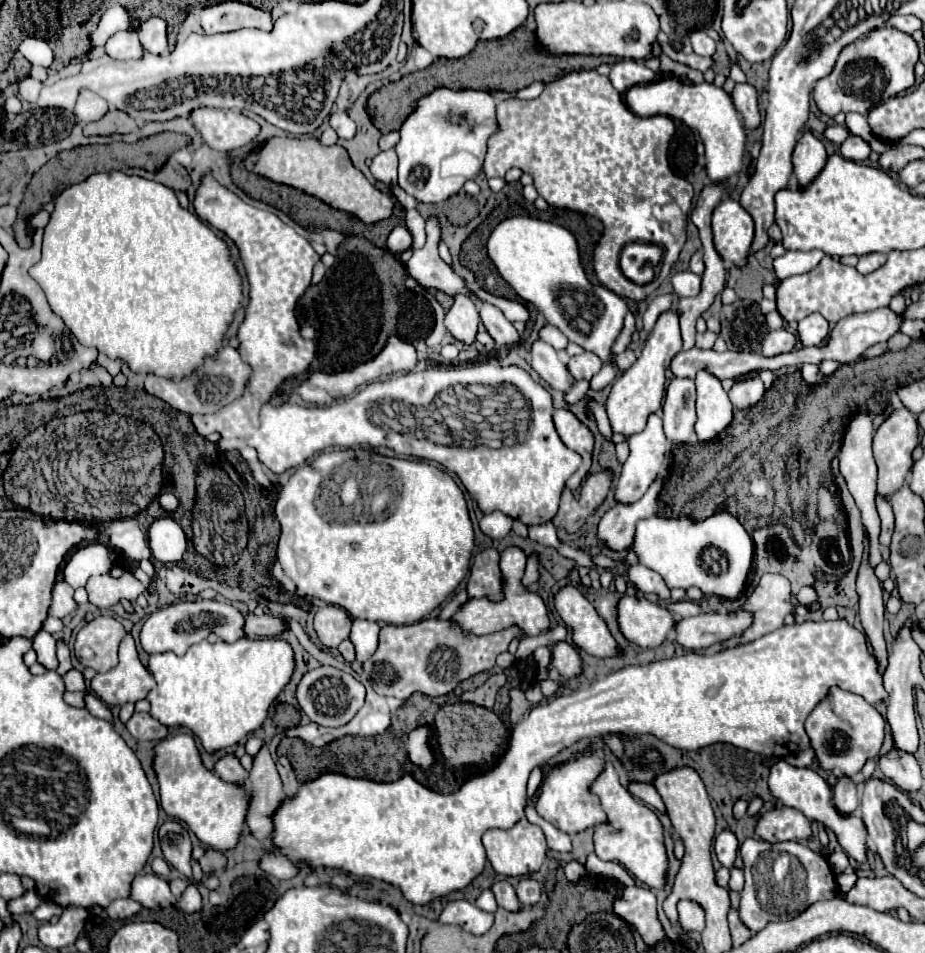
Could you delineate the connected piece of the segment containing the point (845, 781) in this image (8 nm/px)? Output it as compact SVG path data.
M839 777L833 787L833 801L841 813L853 813L859 805L859 789L851 777Z

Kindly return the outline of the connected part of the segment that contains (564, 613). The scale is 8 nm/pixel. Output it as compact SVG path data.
M565 587L555 595L555 609L561 621L573 629L575 645L595 657L611 657L617 643L611 637L605 621L597 615L595 607L575 587Z

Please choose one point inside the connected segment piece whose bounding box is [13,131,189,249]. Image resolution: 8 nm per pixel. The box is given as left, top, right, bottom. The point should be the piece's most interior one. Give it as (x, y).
(68, 167)

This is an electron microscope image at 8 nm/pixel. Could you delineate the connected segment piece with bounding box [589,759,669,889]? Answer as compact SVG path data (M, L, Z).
M605 759L605 769L601 771L601 775L593 781L593 787L589 789L601 799L603 811L607 813L607 821L599 823L593 833L597 857L603 861L617 861L637 881L645 883L647 887L663 889L667 883L667 873L669 873L669 859L667 859L667 849L663 843L665 839L663 825L657 813L649 809L647 805L635 801L631 793L621 785L613 759Z

